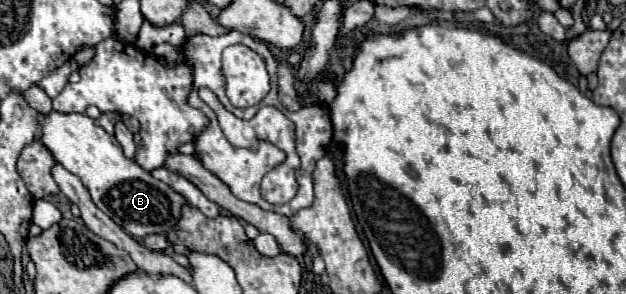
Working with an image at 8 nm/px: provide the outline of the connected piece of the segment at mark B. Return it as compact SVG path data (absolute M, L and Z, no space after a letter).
M50 112L44 116L42 142L50 148L54 158L90 190L94 204L110 216L126 234L144 238L148 234L168 234L176 228L186 198L174 192L168 184L156 180L150 172L142 170L134 160L126 158L120 142L114 136L114 120L120 114L102 114L98 120L86 114Z

